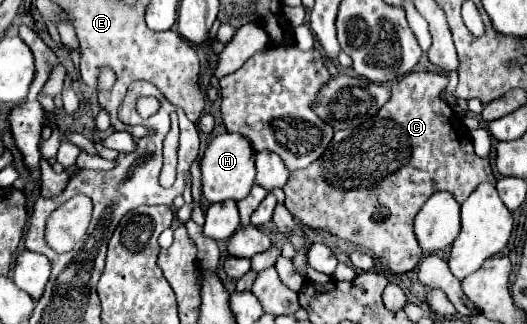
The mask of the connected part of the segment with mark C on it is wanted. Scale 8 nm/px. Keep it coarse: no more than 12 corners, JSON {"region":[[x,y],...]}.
{"region":[[410,72],[284,204],[392,272],[434,192],[496,180],[448,76]]}

